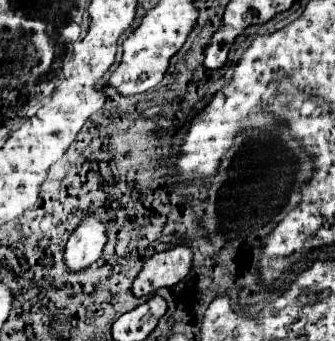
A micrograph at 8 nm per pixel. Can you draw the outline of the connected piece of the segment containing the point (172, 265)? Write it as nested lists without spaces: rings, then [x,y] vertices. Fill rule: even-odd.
[[[174,246],[158,252],[146,260],[142,272],[134,280],[134,296],[150,296],[158,288],[174,286],[186,278],[192,268],[192,250],[188,246]]]

